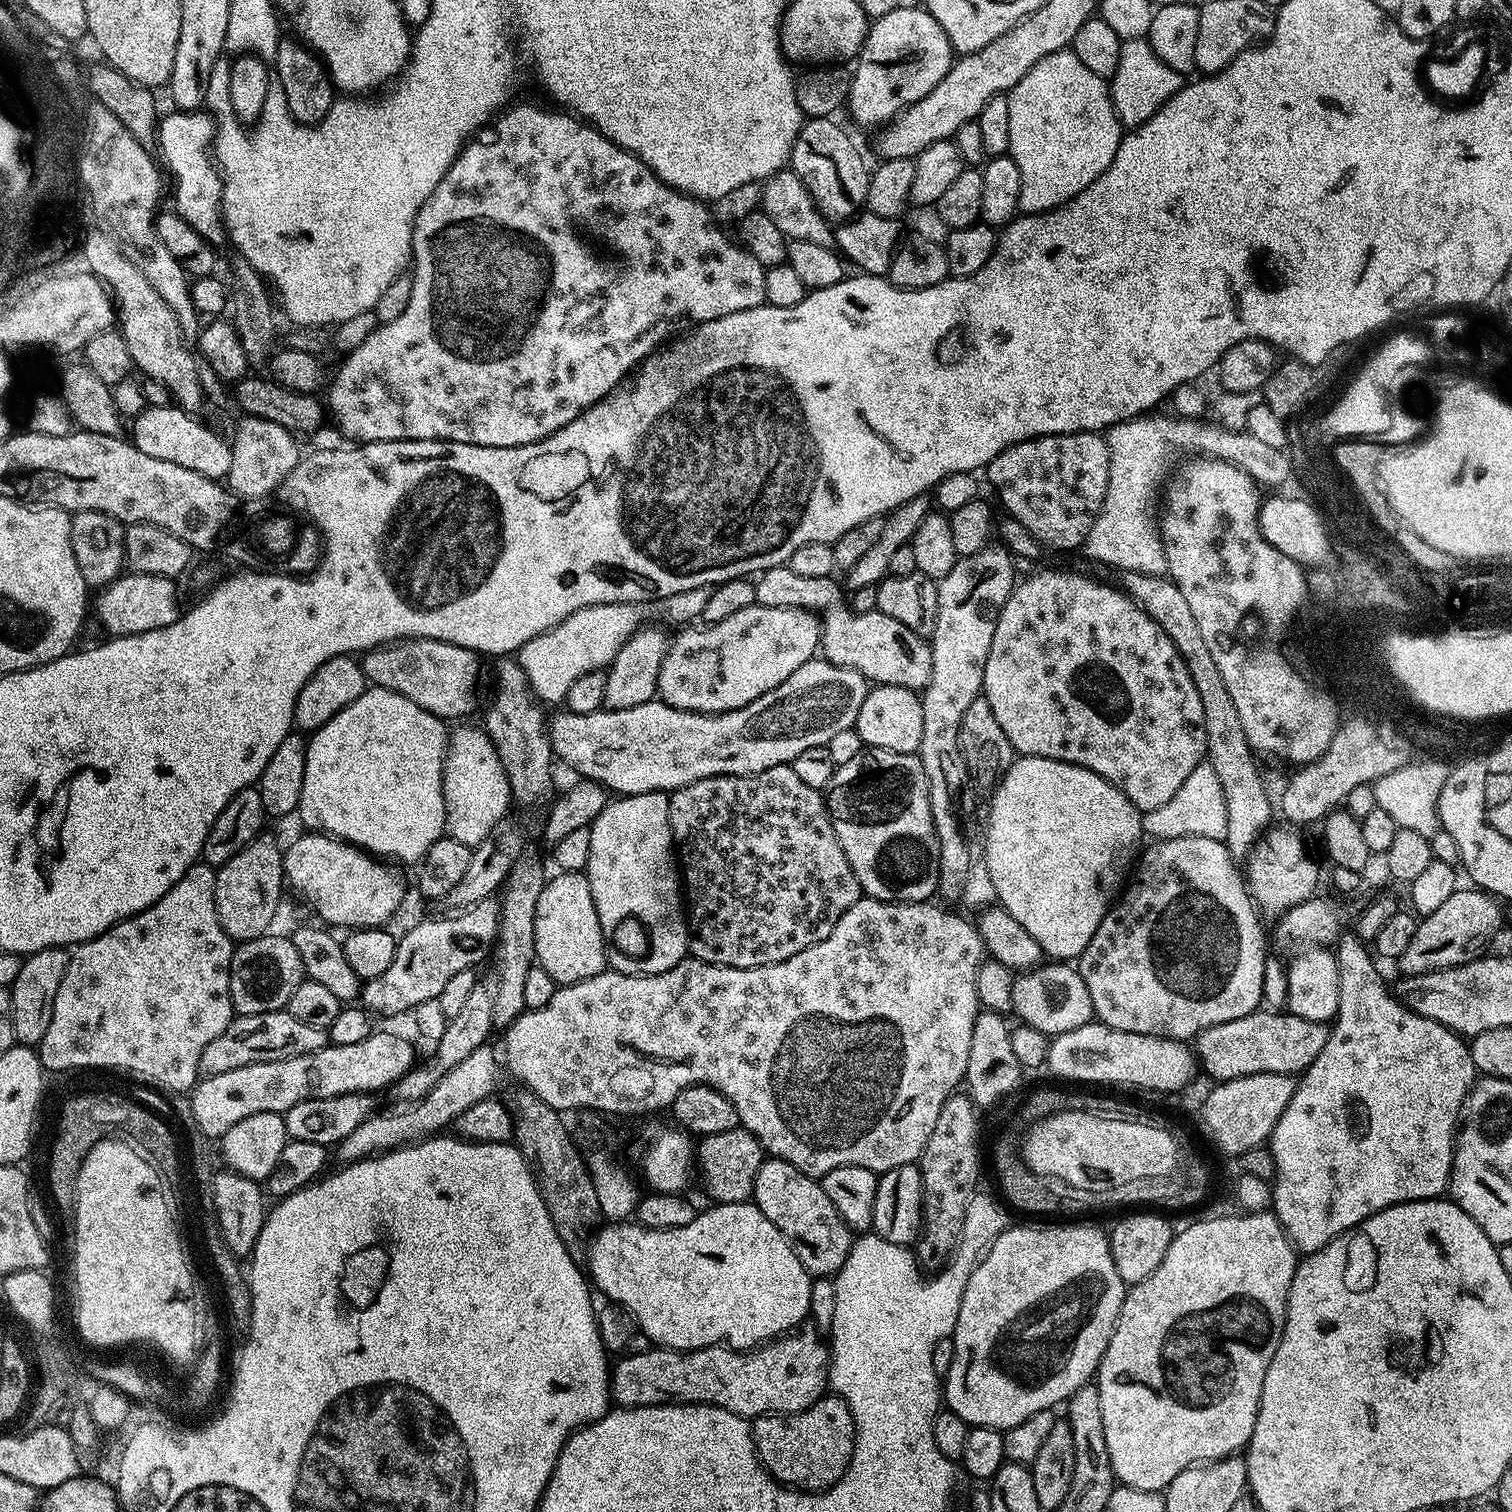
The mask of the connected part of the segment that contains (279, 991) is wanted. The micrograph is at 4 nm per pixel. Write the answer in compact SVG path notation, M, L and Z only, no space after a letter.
M265 934L235 945L232 961L228 967L228 993L232 995L232 1011L236 1016L281 1011L287 1005L290 997L292 997L294 990L306 978L304 967L298 958L298 950L294 950L291 939L287 935L272 935Z

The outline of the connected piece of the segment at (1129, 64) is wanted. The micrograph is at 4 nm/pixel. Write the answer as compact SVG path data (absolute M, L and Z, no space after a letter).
M1147 39L1125 40L1120 45L1118 69L1110 77L1109 92L1120 123L1126 128L1137 128L1149 120L1178 89L1184 78L1172 67L1166 66L1153 52Z

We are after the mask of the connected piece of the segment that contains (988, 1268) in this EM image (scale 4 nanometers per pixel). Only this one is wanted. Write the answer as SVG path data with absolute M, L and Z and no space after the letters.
M1056 1222L1053 1228L1015 1228L1009 1226L1002 1234L993 1240L987 1252L976 1263L976 1269L970 1274L970 1282L966 1282L966 1290L962 1294L962 1306L958 1310L958 1322L950 1339L954 1346L954 1358L951 1360L950 1370L944 1377L942 1396L951 1412L958 1413L969 1426L983 1426L985 1428L999 1428L1007 1430L1018 1426L1030 1414L1038 1414L1038 1410L1055 1409L1056 1404L1063 1405L1068 1397L1089 1383L1097 1375L1100 1360L1104 1356L1106 1346L1112 1337L1112 1329L1116 1326L1116 1319L1120 1316L1120 1308L1124 1304L1126 1285L1114 1266L1112 1251L1108 1245L1108 1236L1098 1229L1091 1228L1084 1222Z

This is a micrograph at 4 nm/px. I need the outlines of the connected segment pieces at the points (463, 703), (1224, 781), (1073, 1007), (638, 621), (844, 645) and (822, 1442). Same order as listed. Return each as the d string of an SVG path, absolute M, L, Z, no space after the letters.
M397 640L387 646L373 648L362 656L364 679L369 685L385 688L410 698L422 710L440 717L445 722L468 716L476 708L476 687L480 684L480 660L477 653L441 640Z
M1126 572L1119 578L1121 579L1118 581L1119 587L1127 592L1128 597L1172 640L1172 645L1176 647L1188 667L1190 678L1194 678L1198 698L1202 698L1202 718L1206 722L1206 746L1208 747L1206 763L1214 770L1224 791L1228 850L1233 857L1247 857L1250 846L1255 845L1261 839L1265 829L1269 827L1268 819L1271 818L1272 812L1274 816L1274 804L1273 801L1272 804L1268 801L1264 780L1256 769L1257 757L1242 730L1242 720L1238 718L1238 712L1234 710L1234 700L1230 698L1226 684L1222 682L1222 676L1218 674L1218 668L1210 650L1206 650L1206 642L1202 642L1198 622L1194 622L1194 616L1190 614L1190 606L1186 606L1186 598L1182 598L1182 590L1178 590L1173 580L1167 575L1155 576L1137 572Z
M1048 962L1034 969L1019 973L1012 981L1011 990L1012 1012L1021 1023L1041 1030L1050 1038L1077 1029L1078 1026L1089 1024L1095 1017L1093 1002L1086 982L1082 981L1079 969L1066 962Z
M711 587L682 590L682 594L667 596L664 600L642 604L595 604L570 614L561 624L555 624L549 632L536 636L520 648L518 659L526 674L528 684L541 701L560 704L566 698L570 686L582 678L582 674L607 669L629 637L634 635L651 616L661 616L663 623L688 626L699 621L710 599Z
M786 566L767 568L755 577L756 603L762 606L807 608L822 614L820 648L823 659L831 664L862 674L873 685L889 684L913 690L928 685L932 649L923 636L914 634L902 622L878 611L854 612L847 603L840 604L840 590L832 576L805 578Z
M835 1394L824 1395L801 1412L755 1417L750 1427L764 1471L781 1485L805 1492L825 1491L843 1478L858 1435L848 1401Z

